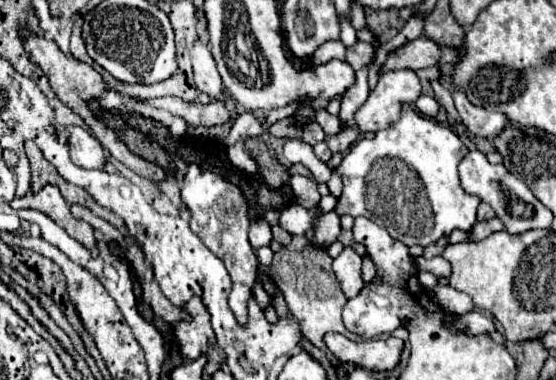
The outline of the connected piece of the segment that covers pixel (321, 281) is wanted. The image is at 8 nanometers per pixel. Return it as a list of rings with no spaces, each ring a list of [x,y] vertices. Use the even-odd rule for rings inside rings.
[[[295,237],[295,251],[291,251],[291,243],[287,247],[281,247],[281,251],[275,253],[269,269],[269,275],[277,289],[285,295],[287,307],[291,315],[297,319],[303,337],[309,339],[315,347],[325,347],[323,335],[327,331],[351,335],[351,341],[359,341],[359,337],[349,333],[341,321],[341,311],[347,303],[347,297],[339,287],[339,281],[331,269],[331,261],[333,259],[323,247],[307,243],[305,237]]]

